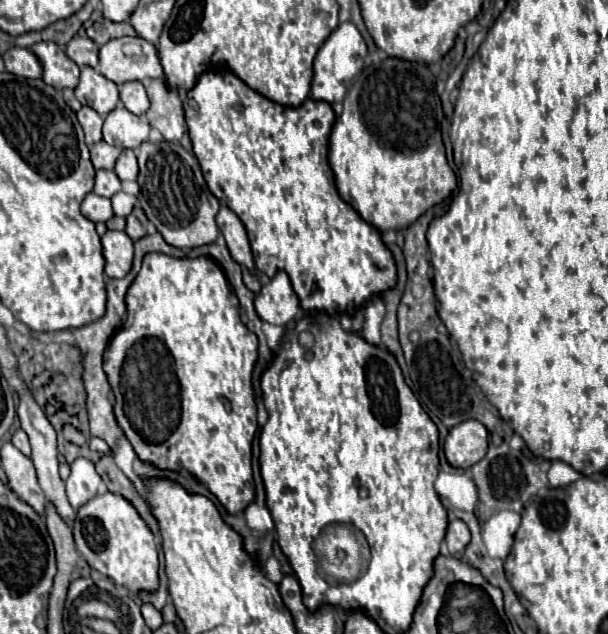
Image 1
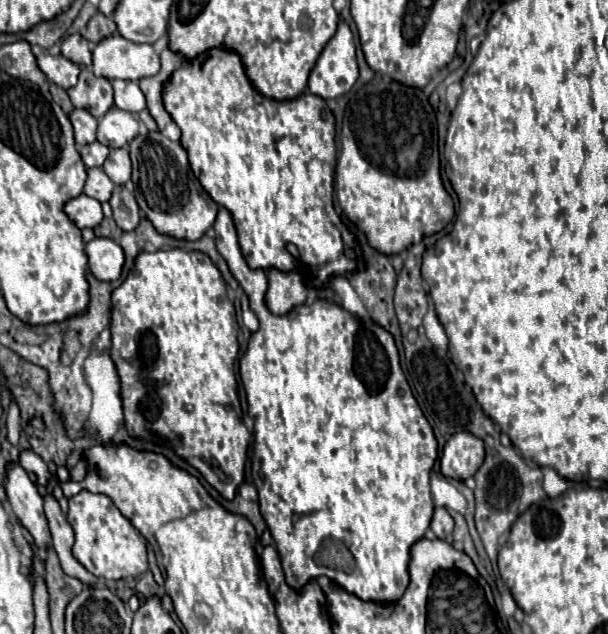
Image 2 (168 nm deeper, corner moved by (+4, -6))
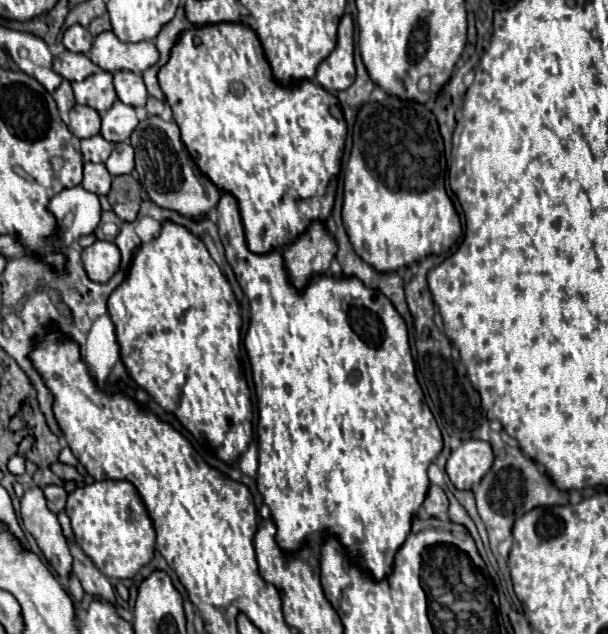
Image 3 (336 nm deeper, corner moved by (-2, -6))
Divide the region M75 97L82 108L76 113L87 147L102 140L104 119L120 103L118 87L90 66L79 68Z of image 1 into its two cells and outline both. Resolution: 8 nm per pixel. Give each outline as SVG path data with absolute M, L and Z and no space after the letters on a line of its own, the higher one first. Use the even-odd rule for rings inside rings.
M90 66L79 68L79 83L74 88L75 97L81 105L93 108L101 118L106 118L120 103L118 87Z
M82 105L76 116L83 130L87 147L93 146L93 144L102 140L104 118L101 118L99 113L95 112L93 108L89 108L89 106Z

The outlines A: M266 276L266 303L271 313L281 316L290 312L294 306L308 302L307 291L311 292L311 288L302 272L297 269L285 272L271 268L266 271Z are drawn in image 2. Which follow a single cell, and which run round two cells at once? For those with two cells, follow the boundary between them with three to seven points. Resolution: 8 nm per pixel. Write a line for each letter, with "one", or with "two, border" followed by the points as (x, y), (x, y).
A: one

